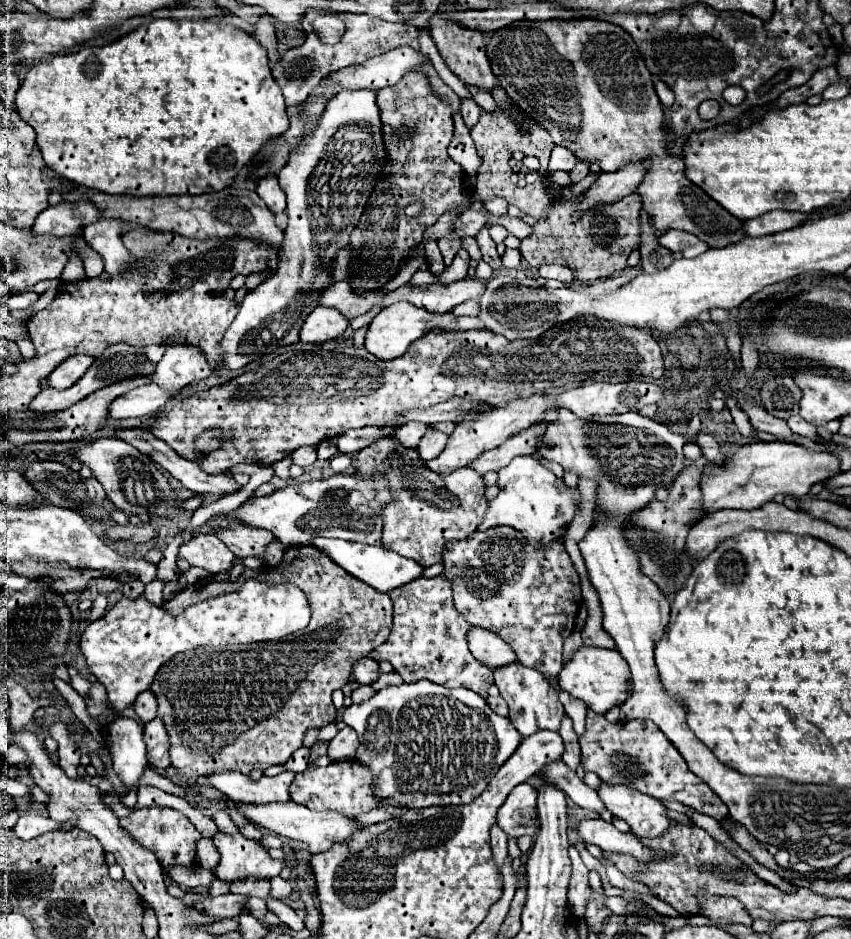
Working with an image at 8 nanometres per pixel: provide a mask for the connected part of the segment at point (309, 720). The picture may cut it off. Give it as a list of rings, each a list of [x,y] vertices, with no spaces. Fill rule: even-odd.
[[[304,546],[304,548],[290,548],[284,552],[284,558],[280,562],[282,566],[278,568],[270,568],[270,570],[260,570],[260,572],[250,572],[246,570],[240,580],[236,584],[228,584],[228,582],[210,582],[210,584],[194,584],[194,586],[188,586],[184,588],[182,592],[178,592],[172,600],[164,602],[164,610],[172,616],[178,616],[182,614],[188,606],[196,604],[196,602],[202,602],[202,600],[210,600],[214,596],[220,596],[222,592],[230,592],[232,586],[240,586],[244,584],[244,580],[248,578],[258,578],[258,580],[264,580],[264,582],[272,582],[272,584],[294,584],[298,586],[310,606],[312,606],[312,618],[310,618],[310,624],[304,628],[304,630],[298,630],[294,634],[290,634],[288,638],[284,640],[278,640],[278,642],[258,642],[258,644],[250,644],[250,646],[238,646],[238,648],[224,648],[224,650],[212,650],[212,648],[194,648],[194,650],[188,650],[184,654],[178,654],[174,656],[172,660],[168,660],[160,670],[158,670],[158,676],[154,676],[154,682],[150,686],[150,690],[154,692],[156,700],[158,700],[158,718],[164,722],[166,726],[166,732],[168,732],[168,738],[170,738],[170,760],[172,760],[172,766],[178,770],[178,776],[180,780],[184,782],[198,782],[200,778],[208,776],[210,772],[218,772],[218,770],[238,770],[242,774],[250,774],[254,768],[258,770],[266,770],[268,766],[274,766],[274,764],[284,764],[300,746],[302,746],[302,740],[304,740],[304,734],[308,728],[322,728],[326,724],[330,724],[330,720],[336,718],[336,708],[332,704],[332,692],[338,690],[338,688],[344,688],[346,682],[348,682],[348,676],[352,674],[352,666],[364,658],[368,652],[372,652],[374,648],[378,648],[390,634],[390,624],[392,624],[392,600],[388,594],[380,594],[380,592],[374,592],[374,588],[370,588],[368,584],[362,584],[360,580],[354,580],[344,568],[340,568],[334,560],[330,560],[326,554],[322,554],[320,550],[316,550],[314,546]]]

